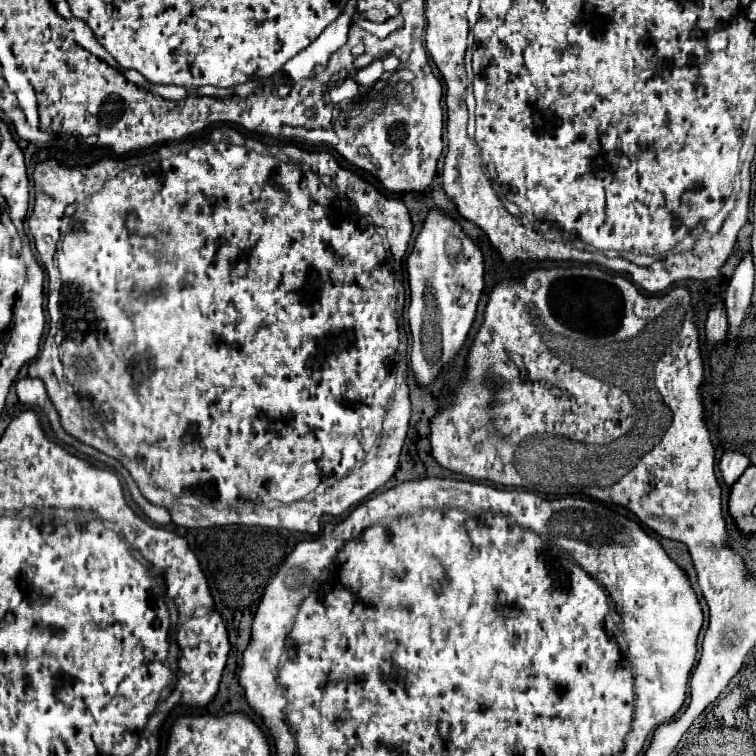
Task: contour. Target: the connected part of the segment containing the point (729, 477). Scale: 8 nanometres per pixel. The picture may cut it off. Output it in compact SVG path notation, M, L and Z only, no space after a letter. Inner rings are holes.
M725 452L723 456L721 456L721 462L719 462L719 470L721 470L721 476L723 476L723 480L725 480L725 484L727 486L733 486L737 480L739 480L739 476L747 470L747 466L749 466L751 462L749 462L749 458L745 456L745 454L741 454L741 452Z

